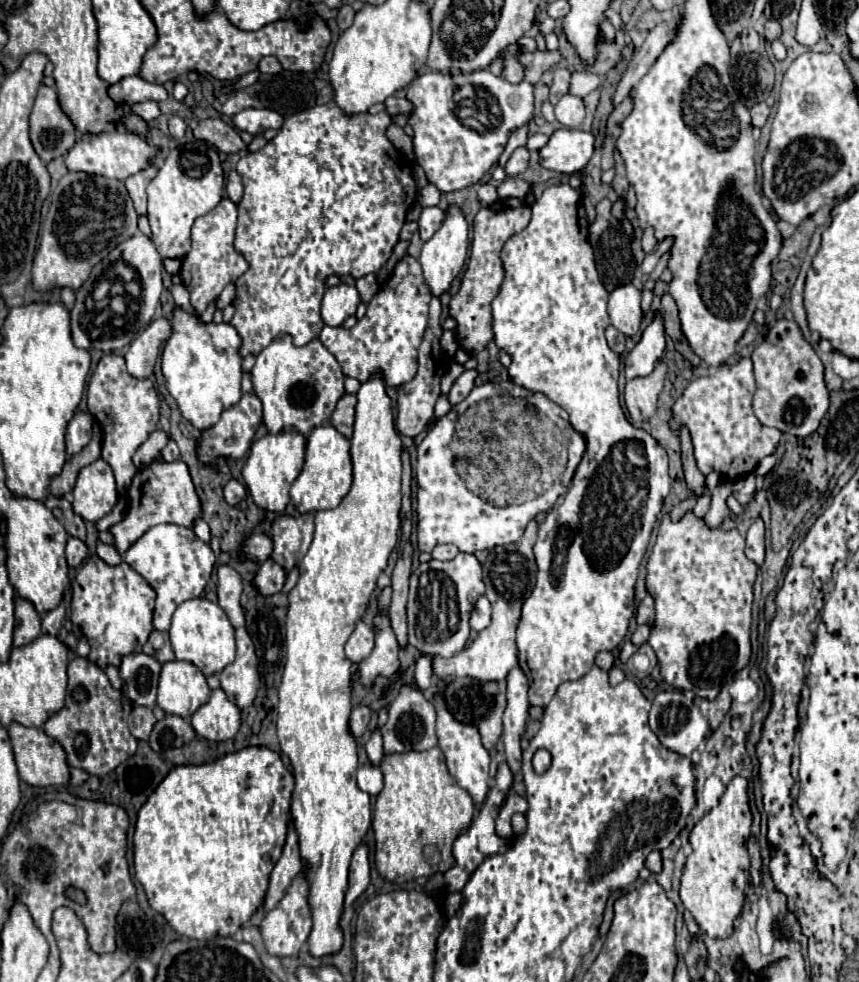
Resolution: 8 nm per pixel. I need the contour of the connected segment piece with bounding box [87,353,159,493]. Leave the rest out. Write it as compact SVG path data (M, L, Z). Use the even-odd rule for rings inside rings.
M111 353L111 355L101 357L101 361L97 363L97 369L93 371L93 375L89 379L87 407L89 407L89 413L97 419L97 423L103 429L101 457L111 465L115 479L117 479L117 489L119 489L119 493L123 493L125 489L129 489L133 475L137 473L137 469L131 461L133 453L157 429L159 393L151 379L135 379L133 375L127 375L123 357Z

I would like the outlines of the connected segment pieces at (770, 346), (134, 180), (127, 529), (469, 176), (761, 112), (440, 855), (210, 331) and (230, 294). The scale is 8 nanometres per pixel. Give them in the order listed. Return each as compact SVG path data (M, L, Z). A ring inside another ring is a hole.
M779 319L769 329L761 345L755 347L751 359L757 379L757 393L753 399L753 411L757 419L767 427L775 427L781 433L791 433L795 437L807 437L815 433L831 401L823 377L825 367L811 343L803 337L799 325L795 321Z
M151 165L151 167L139 171L137 175L131 175L131 177L125 179L125 185L127 185L127 189L129 189L129 195L131 195L133 203L135 203L135 211L137 211L139 215L145 215L145 213L147 213L147 191L145 191L145 189L147 189L149 181L151 181L155 175L157 175L157 167Z
M155 459L151 465L141 469L141 493L139 499L129 499L129 509L125 517L111 525L113 547L123 555L131 543L135 543L147 529L159 523L175 523L183 527L193 527L197 519L201 519L201 501L195 493L195 485L189 475L189 467L185 461L161 461Z
M485 69L465 73L459 77L451 77L451 75L443 75L443 73L435 73L435 71L425 73L407 87L407 99L415 105L415 113L409 117L409 125L415 131L413 149L415 149L417 163L423 167L427 179L433 185L437 185L437 189L443 193L465 189L465 187L477 183L497 163L497 159L501 157L501 153L507 145L509 135L533 119L533 87L527 81L521 81L515 85L507 83L503 77L497 77ZM467 83L473 85L475 97L463 99L461 103L457 103L453 99L453 95L457 93L459 87L463 87Z
M757 103L757 105L753 105L753 107L751 107L753 125L755 125L755 127L763 127L765 121L769 119L769 113L771 113L771 109L769 109L767 103Z
M439 747L429 751L409 751L385 755L381 761L381 771L385 777L385 787L377 795L373 811L373 831L375 831L375 865L383 879L393 883L405 883L417 877L429 877L435 873L445 873L455 865L451 853L453 841L463 833L475 815L475 803L471 795L457 785L445 767L445 757Z
M183 309L175 311L171 323L173 335L165 341L161 361L163 377L181 415L199 431L207 431L221 419L227 407L233 407L241 399L241 337L229 323L203 325L199 317Z
M231 283L231 285L227 285L227 289L217 297L215 307L217 307L217 309L225 309L225 307L233 301L233 297L235 297L235 285Z

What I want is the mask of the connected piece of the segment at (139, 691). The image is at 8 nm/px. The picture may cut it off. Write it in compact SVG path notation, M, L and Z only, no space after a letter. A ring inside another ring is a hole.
M131 653L121 661L119 673L125 681L125 695L133 705L153 707L157 699L157 683L159 683L161 663L155 663L151 655Z

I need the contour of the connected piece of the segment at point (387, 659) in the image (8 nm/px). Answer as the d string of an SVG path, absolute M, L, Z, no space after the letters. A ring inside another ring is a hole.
M379 613L375 619L375 649L361 663L353 665L353 673L359 669L363 685L371 687L377 675L393 675L399 669L399 643L391 631L389 619Z

